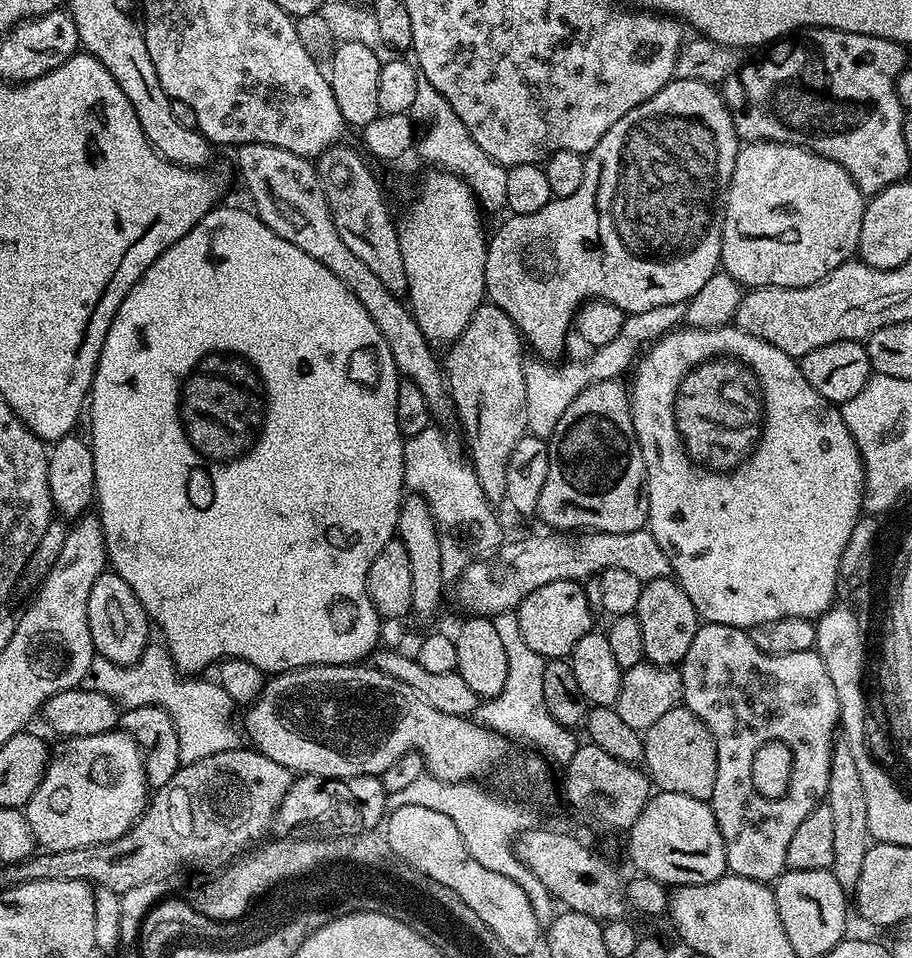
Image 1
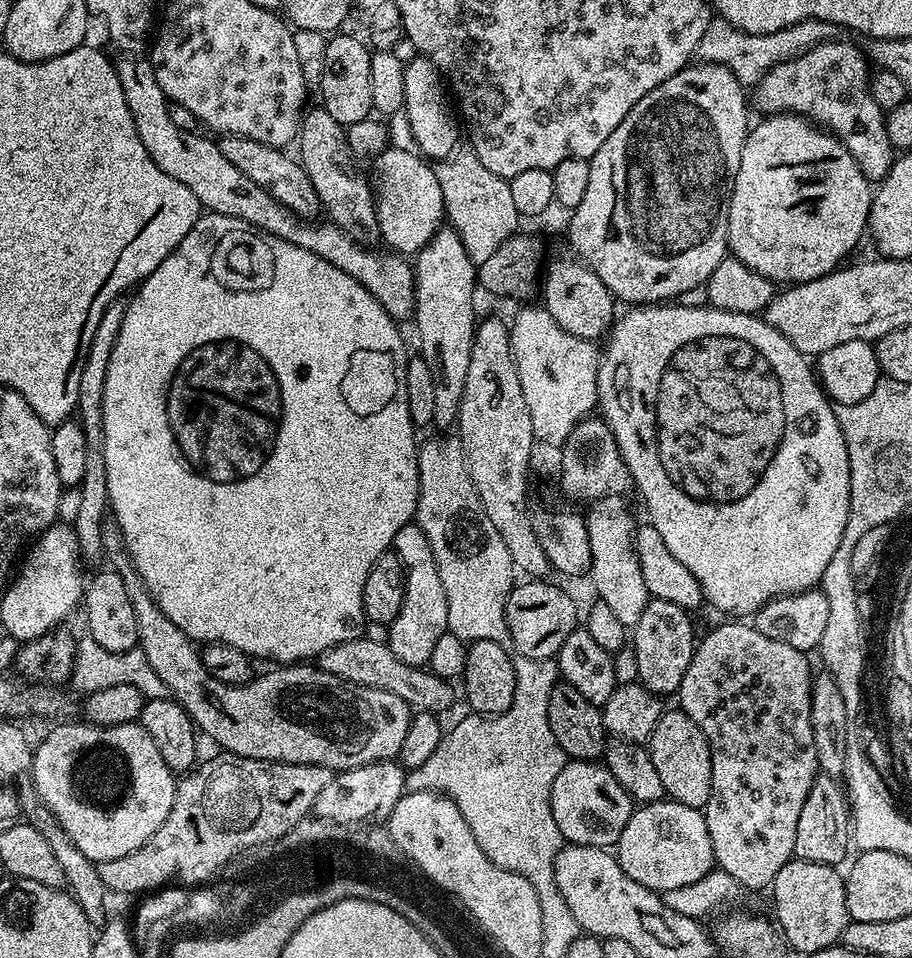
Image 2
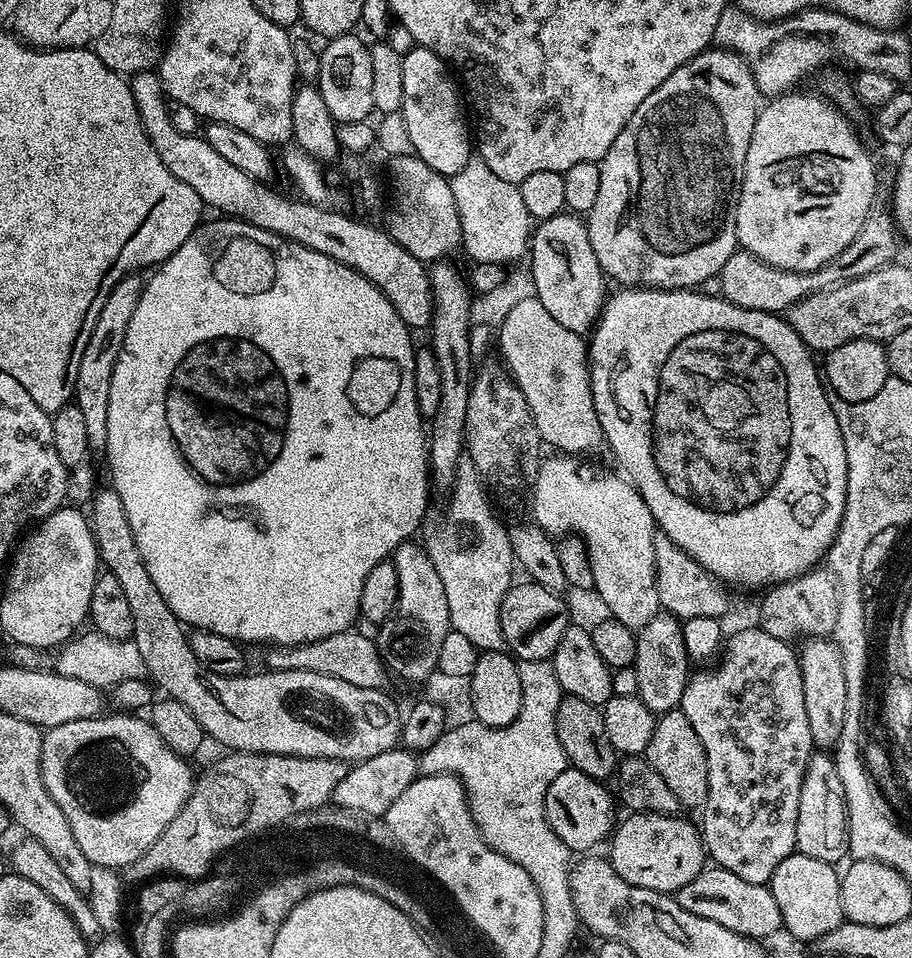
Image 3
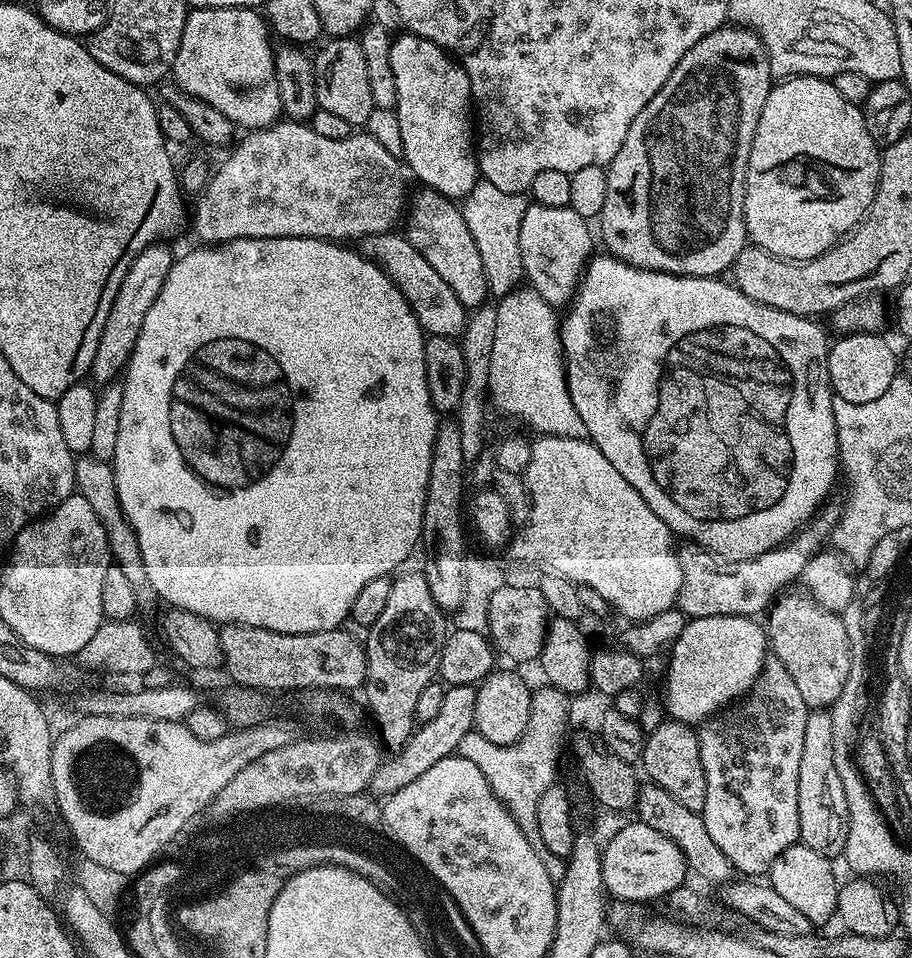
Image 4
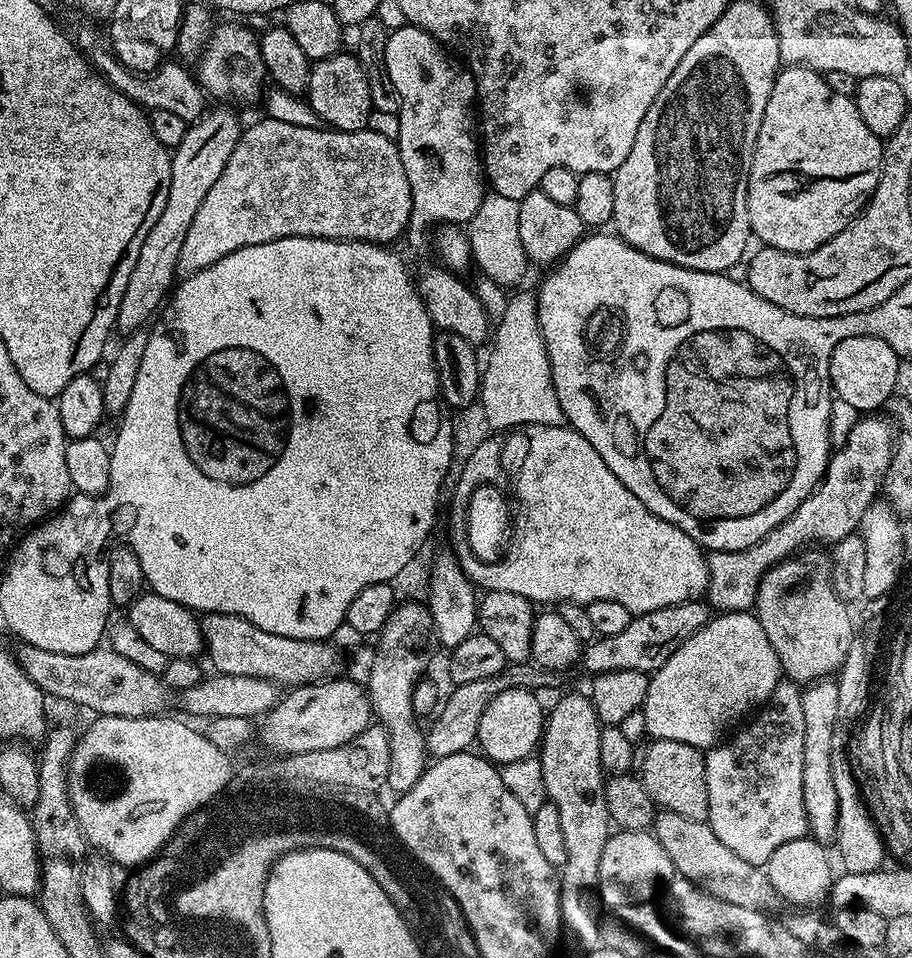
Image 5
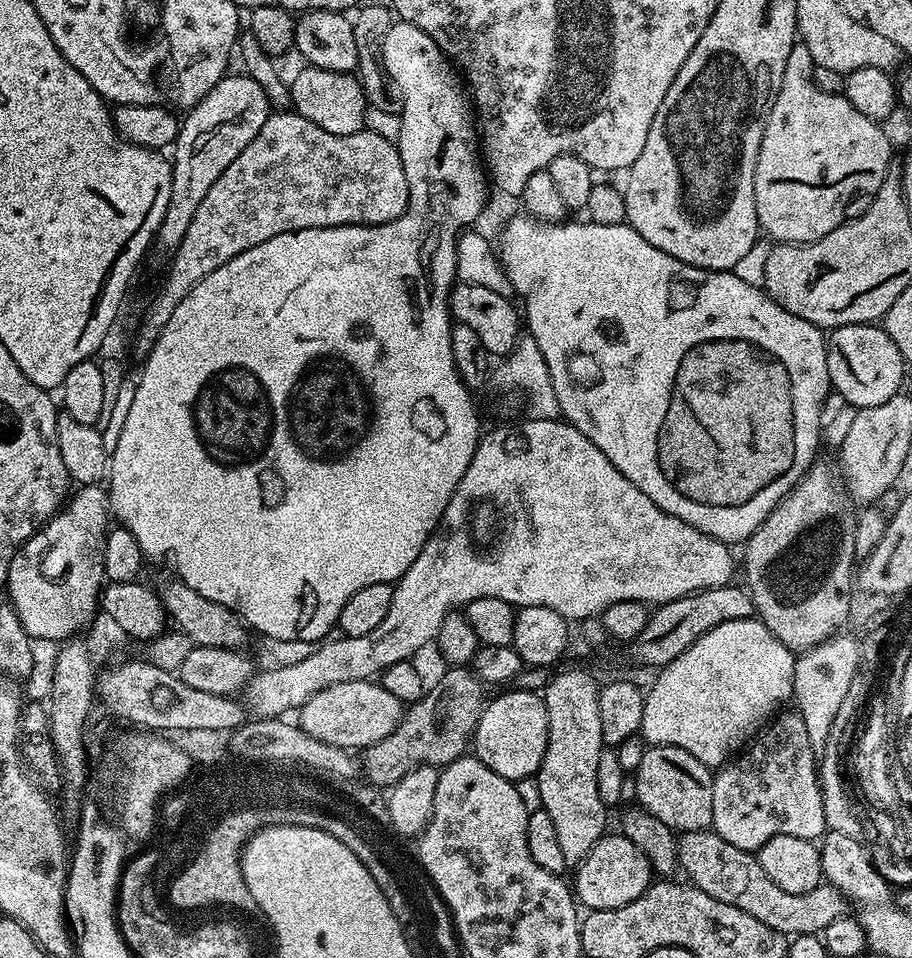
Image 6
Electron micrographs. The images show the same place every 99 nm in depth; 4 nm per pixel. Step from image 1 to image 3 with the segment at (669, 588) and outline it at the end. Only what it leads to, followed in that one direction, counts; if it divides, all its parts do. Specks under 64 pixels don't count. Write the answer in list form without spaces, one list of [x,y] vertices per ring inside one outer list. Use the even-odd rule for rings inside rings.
[[[661,614],[637,631],[637,654],[632,667],[638,681],[637,696],[653,715],[675,711],[690,679],[690,661],[685,649],[684,629],[676,617]]]

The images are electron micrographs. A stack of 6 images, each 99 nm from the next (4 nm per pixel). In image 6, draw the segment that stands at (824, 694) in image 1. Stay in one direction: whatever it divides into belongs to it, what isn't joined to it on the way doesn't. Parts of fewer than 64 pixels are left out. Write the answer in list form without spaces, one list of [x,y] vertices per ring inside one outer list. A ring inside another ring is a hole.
[[[795,710],[781,711],[735,759],[723,765],[713,775],[712,785],[714,786],[714,818],[711,831],[726,838],[730,846],[738,846],[738,850],[759,853],[760,847],[770,842],[770,838],[782,834],[790,834],[790,838],[802,838],[813,842],[819,841],[825,835],[818,753],[810,746],[806,726],[802,723],[799,712]]]

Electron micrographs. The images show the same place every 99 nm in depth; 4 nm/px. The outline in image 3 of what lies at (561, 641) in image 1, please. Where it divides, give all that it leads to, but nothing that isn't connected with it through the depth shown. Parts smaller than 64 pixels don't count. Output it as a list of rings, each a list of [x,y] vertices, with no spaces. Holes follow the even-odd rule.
[[[531,582],[523,583],[509,588],[502,598],[500,625],[504,644],[517,661],[547,660],[555,652],[564,631],[570,626],[568,605],[557,593]]]

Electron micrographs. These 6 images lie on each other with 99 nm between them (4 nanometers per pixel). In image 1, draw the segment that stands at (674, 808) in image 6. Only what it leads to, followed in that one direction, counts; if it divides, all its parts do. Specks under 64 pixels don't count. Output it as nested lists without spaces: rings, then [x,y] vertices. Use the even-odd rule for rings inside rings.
[[[677,706],[666,710],[654,726],[643,733],[644,759],[649,780],[661,792],[686,794],[690,798],[711,801],[714,794],[714,778],[718,774],[716,743],[710,730],[693,712]]]

